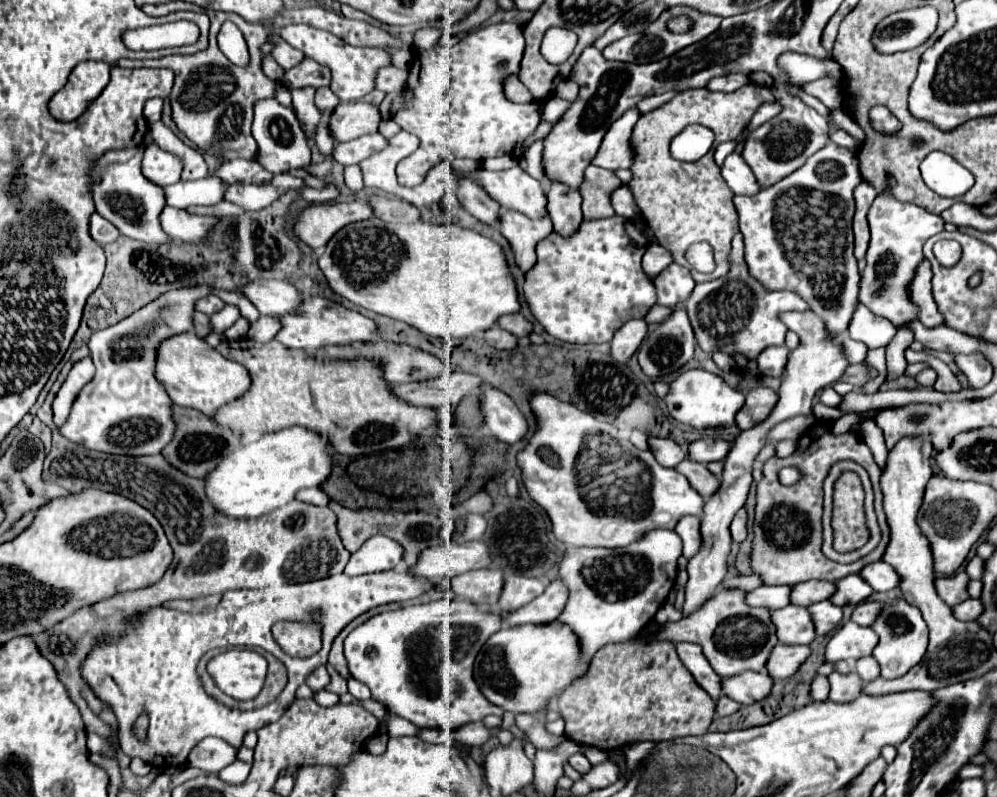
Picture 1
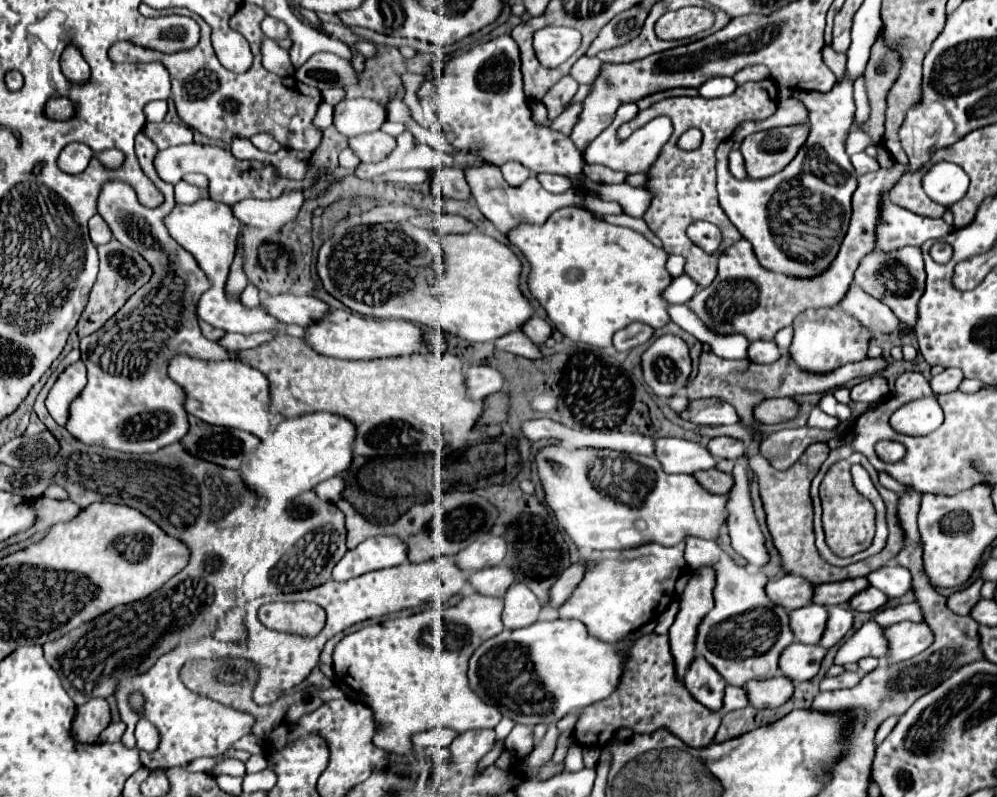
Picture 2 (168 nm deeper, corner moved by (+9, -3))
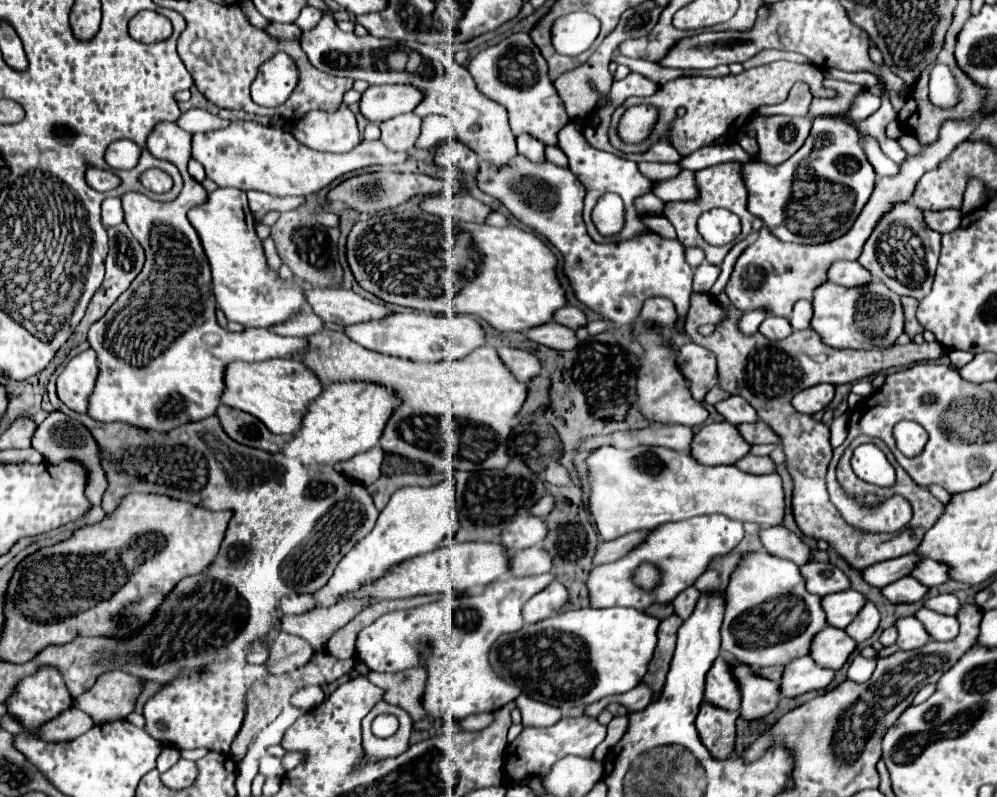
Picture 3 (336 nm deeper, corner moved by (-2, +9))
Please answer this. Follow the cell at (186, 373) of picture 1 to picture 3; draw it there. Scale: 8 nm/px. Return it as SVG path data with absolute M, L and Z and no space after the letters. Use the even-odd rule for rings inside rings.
M281 358L257 364L233 362L227 366L225 382L223 404L257 416L273 434L295 434L309 404L323 392L323 384L303 362Z

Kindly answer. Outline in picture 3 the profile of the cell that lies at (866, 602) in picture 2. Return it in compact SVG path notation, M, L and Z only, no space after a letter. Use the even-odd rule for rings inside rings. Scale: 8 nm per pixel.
M905 576L883 588L883 594L891 602L921 602L927 596L929 588L923 586L913 576Z

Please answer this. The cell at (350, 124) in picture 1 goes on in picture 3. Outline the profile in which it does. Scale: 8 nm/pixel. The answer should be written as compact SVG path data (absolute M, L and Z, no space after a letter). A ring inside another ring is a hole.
M413 84L369 86L361 96L361 114L369 122L381 124L393 116L413 112L421 100L423 92Z

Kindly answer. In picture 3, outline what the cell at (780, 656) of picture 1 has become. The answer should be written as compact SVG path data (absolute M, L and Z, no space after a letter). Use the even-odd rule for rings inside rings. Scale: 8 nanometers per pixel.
M827 626L815 636L811 646L811 658L823 668L839 670L853 654L855 648L857 648L857 642L851 636L847 636L845 630Z

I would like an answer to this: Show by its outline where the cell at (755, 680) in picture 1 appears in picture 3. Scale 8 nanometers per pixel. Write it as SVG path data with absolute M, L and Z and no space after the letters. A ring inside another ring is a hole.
M805 656L787 664L781 678L781 694L795 698L811 690L823 690L831 684L833 678L835 670L821 668L819 664L815 664L815 660L811 660L811 656Z

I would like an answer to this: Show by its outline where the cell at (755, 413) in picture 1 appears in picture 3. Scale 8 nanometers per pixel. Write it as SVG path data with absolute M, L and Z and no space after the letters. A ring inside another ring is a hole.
M817 384L817 386L811 386L803 392L799 392L791 404L795 406L797 412L817 414L817 412L823 412L831 404L833 396L835 396L833 384Z

